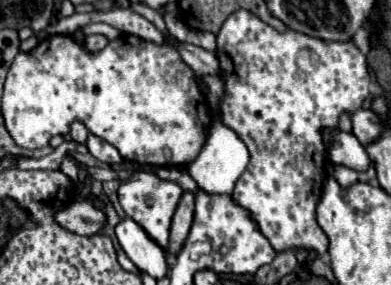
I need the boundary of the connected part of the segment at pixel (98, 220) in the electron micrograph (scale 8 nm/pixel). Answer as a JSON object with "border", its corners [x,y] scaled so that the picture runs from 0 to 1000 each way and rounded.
{"border":[[[194,705],[138,754],[138,775],[179,818],[240,825],[261,804],[271,761],[225,705]]]}

